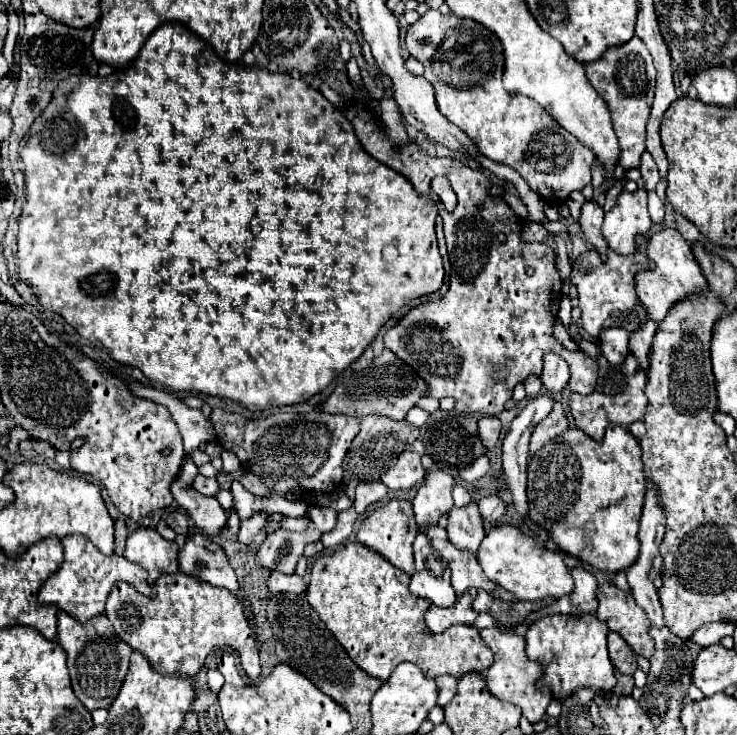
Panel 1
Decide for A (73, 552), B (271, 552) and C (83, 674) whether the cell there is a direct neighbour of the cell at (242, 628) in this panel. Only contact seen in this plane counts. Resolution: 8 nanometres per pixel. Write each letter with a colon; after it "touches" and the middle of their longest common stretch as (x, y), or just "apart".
A: touches (134, 588)
B: apart
C: touches (116, 633)

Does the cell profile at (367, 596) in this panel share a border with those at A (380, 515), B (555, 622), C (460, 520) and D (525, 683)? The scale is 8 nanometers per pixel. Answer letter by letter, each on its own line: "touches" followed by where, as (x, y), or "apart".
A: touches (382, 556)
B: apart
C: apart
D: touches (490, 650)

